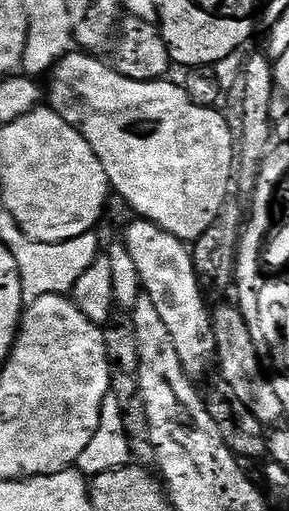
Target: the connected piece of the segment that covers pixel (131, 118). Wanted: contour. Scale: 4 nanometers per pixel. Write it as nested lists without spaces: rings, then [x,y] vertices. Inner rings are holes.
[[[72,50],[59,64],[54,65],[49,73],[50,88],[48,84],[48,104],[53,108],[56,114],[64,118],[68,125],[74,127],[91,144],[92,150],[100,158],[100,163],[104,166],[104,172],[110,179],[110,187],[115,193],[119,192],[132,207],[135,208],[137,215],[143,219],[160,225],[166,233],[172,234],[176,239],[185,244],[192,244],[203,236],[205,230],[208,230],[212,222],[215,221],[216,214],[228,202],[228,190],[232,188],[234,178],[234,169],[236,166],[236,138],[227,122],[227,120],[218,112],[219,109],[202,107],[194,104],[182,87],[170,81],[170,78],[160,80],[149,80],[148,82],[136,82],[132,78],[124,78],[109,63],[106,64],[97,55],[91,54],[85,50]]]

